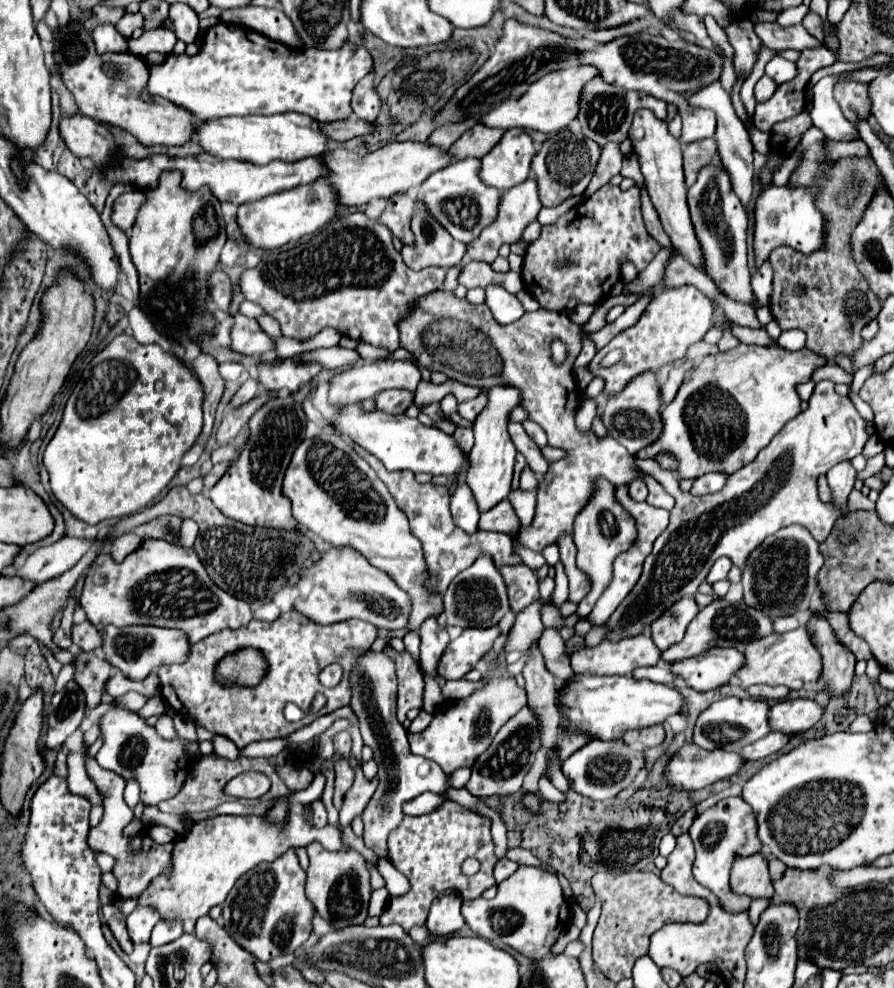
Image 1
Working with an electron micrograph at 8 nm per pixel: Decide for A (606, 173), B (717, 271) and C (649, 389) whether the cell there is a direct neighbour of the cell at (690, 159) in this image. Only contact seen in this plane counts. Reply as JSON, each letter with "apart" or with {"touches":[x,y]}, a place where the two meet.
{"A":"apart","B":{"touches":[699,170]},"C":"apart"}

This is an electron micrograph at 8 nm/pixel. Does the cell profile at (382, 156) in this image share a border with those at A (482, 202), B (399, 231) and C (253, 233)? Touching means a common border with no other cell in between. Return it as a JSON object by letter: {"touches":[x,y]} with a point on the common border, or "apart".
{"A":{"touches":[432,173]},"B":{"touches":[399,194]},"C":{"touches":[335,191]}}

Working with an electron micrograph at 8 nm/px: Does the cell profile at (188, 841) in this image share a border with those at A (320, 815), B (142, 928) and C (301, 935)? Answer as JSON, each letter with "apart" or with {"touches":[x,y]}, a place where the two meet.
{"A":{"touches":[320,827]},"B":{"touches":[152,908]},"C":{"touches":[255,866]}}

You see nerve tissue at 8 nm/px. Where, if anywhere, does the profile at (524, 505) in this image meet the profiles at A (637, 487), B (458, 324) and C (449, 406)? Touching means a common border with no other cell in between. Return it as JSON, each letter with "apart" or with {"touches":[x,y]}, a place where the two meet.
{"A":"apart","B":{"touches":[534,512]},"C":"apart"}

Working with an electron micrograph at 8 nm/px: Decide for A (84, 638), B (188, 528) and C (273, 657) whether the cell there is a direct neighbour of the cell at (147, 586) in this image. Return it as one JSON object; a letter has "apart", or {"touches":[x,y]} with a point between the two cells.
{"A":{"touches":[93,625]},"B":{"touches":[184,547]},"C":{"touches":[222,629]}}

